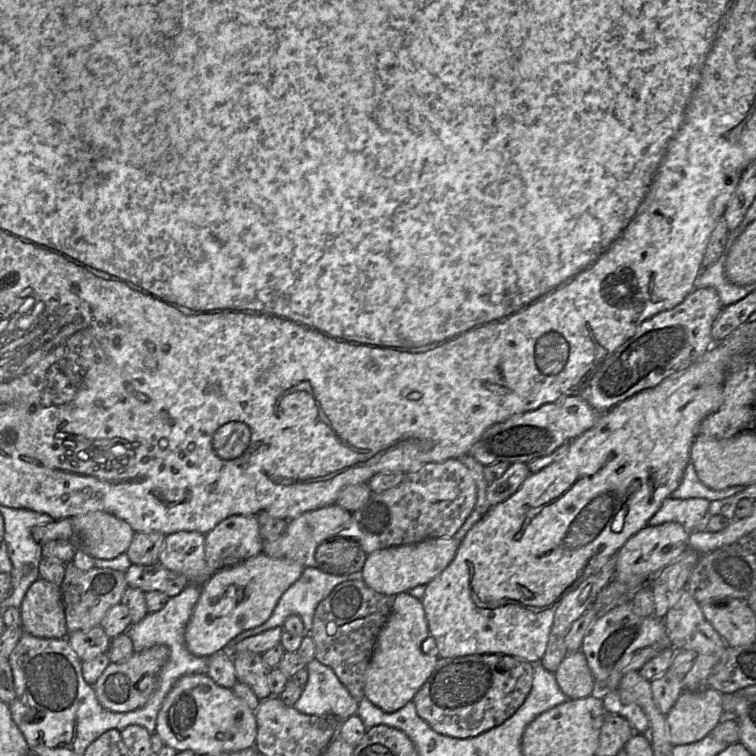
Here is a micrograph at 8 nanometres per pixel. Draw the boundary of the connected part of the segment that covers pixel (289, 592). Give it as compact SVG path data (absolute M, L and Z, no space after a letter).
M307 567L304 568L301 577L292 584L280 597L277 605L275 606L271 616L260 626L249 629L238 634L233 640L229 642L227 648L224 651L233 649L233 647L245 638L258 635L266 630L273 629L276 627L282 627L287 617L290 615L297 615L301 618L305 632L309 634L313 626L314 612L318 604L325 599L330 592L340 583L351 581L351 580L361 580L362 572L358 571L347 575L332 575L325 573L319 569Z

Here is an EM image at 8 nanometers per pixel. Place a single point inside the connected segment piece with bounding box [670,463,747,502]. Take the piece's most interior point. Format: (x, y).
(690, 487)

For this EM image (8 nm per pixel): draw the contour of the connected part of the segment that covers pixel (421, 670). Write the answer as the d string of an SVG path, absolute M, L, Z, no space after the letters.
M402 592L395 596L391 613L380 630L365 674L364 696L385 712L413 701L439 659L421 600Z

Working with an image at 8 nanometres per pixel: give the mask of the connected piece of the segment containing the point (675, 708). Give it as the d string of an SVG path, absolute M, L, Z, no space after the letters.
M710 687L683 691L666 715L673 746L708 736L723 719L723 695Z

